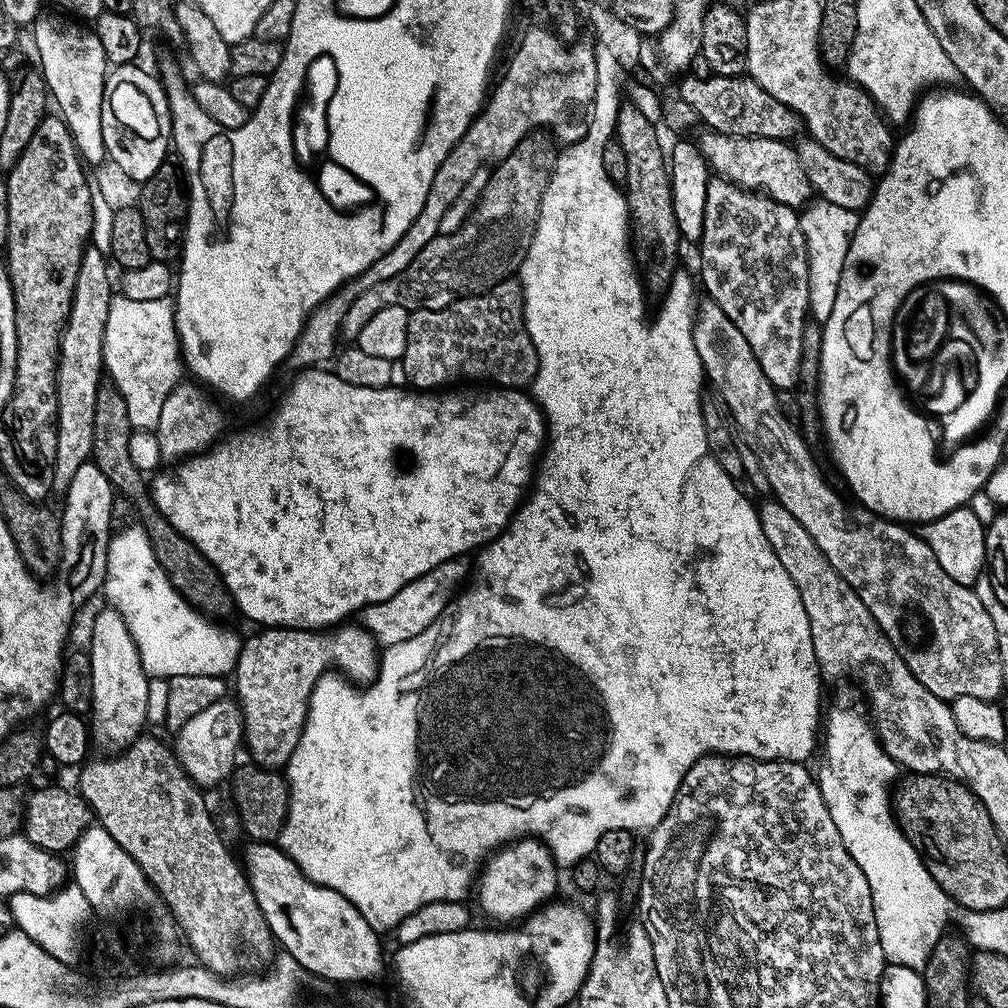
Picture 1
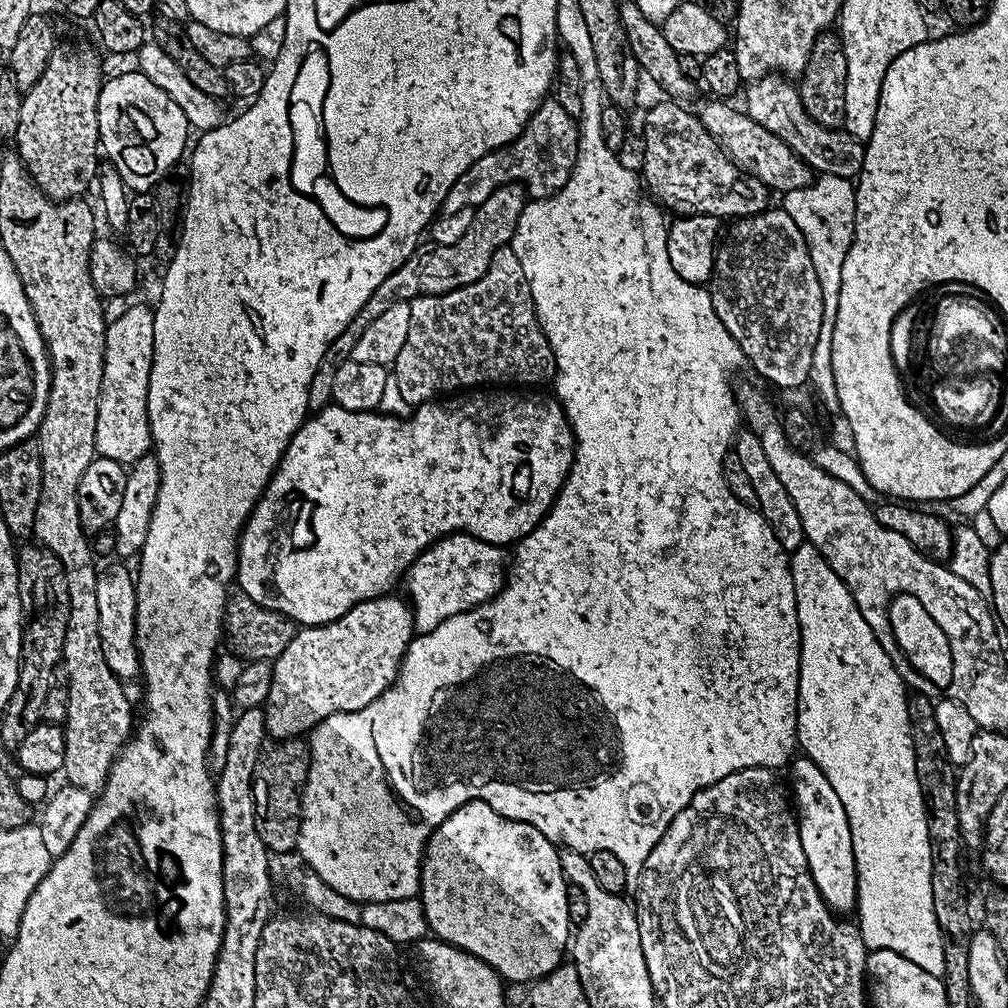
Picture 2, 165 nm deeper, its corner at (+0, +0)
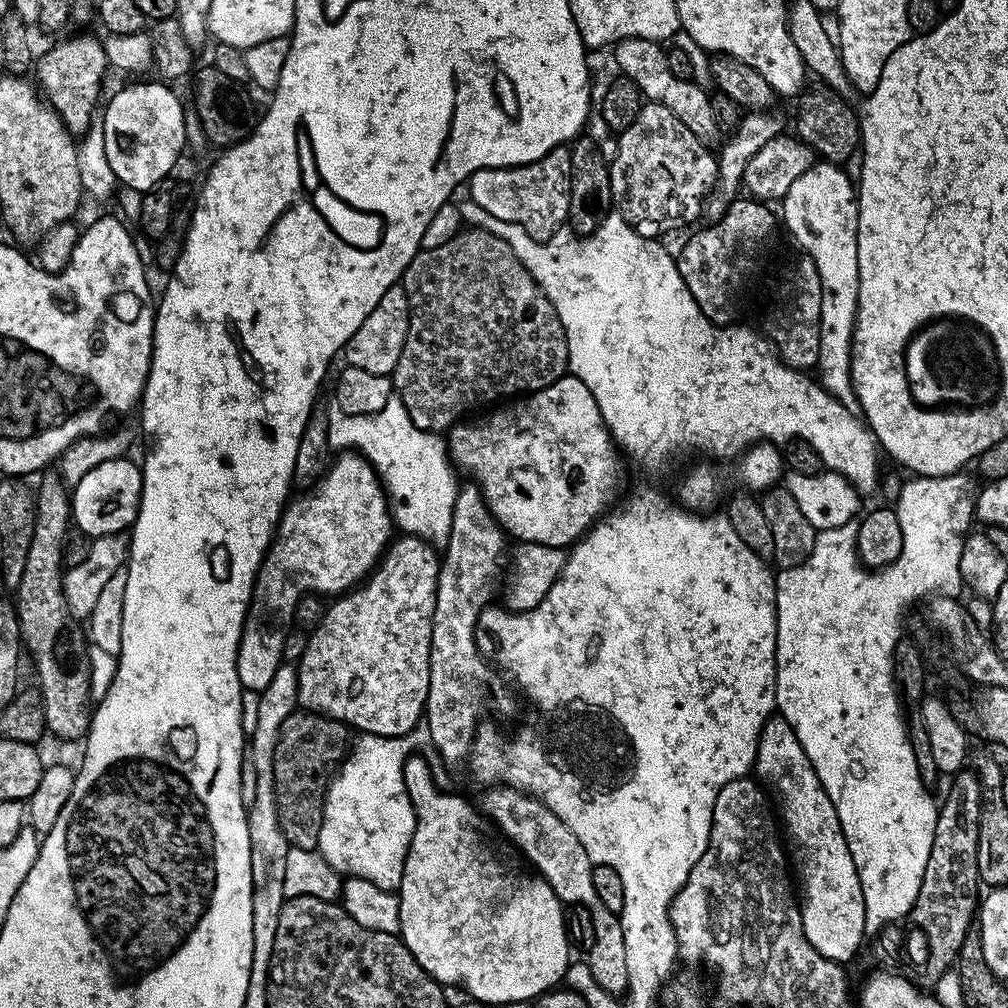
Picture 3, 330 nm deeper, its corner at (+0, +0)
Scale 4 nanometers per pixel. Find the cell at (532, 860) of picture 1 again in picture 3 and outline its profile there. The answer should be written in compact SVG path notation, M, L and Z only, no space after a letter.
M419 754L409 756L404 762L404 785L416 811L416 825L414 826L414 838L410 842L406 854L402 882L398 889L400 897L400 931L398 935L410 950L410 954L414 954L418 966L422 966L422 970L430 973L441 986L457 984L458 987L468 991L467 995L471 999L480 1000L486 1006L492 1006L492 1004L499 1006L502 1003L518 1003L520 1001L532 1002L553 991L565 979L565 972L570 963L570 956L568 956L570 941L564 925L565 905L540 875L533 874L531 871L524 872L525 865L523 863L516 864L517 857L511 847L496 848L495 842L488 840L484 831L490 828L489 821L477 811L473 801L471 804L470 801L463 800L460 796L451 796L448 792L439 792L436 789L436 784L432 781L432 768Z

